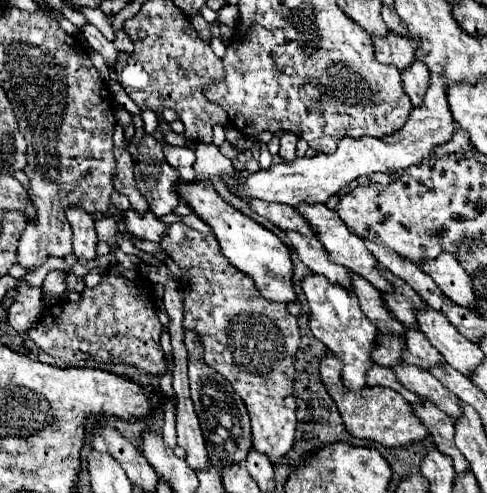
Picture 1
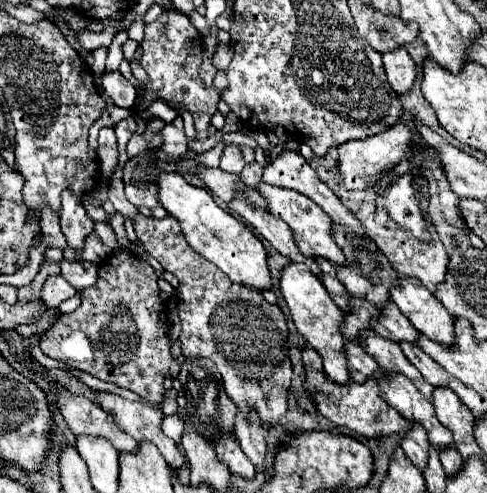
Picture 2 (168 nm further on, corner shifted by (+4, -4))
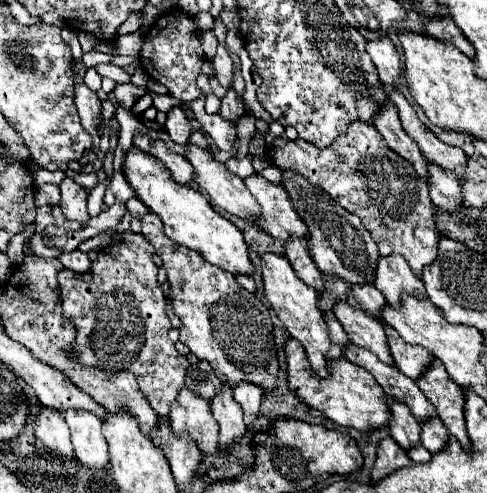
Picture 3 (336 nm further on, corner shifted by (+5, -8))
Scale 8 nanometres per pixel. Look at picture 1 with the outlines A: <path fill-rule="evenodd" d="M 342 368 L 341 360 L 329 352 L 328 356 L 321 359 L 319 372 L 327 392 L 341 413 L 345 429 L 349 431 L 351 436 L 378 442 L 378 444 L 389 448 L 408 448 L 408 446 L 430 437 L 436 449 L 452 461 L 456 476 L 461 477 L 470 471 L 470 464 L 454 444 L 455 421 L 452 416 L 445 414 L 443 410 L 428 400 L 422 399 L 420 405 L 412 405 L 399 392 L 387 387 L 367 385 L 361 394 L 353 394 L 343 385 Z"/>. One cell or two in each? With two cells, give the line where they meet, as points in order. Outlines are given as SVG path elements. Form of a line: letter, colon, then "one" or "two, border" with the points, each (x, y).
A: two, border (412, 405), (412, 410), (426, 427), (430, 436)

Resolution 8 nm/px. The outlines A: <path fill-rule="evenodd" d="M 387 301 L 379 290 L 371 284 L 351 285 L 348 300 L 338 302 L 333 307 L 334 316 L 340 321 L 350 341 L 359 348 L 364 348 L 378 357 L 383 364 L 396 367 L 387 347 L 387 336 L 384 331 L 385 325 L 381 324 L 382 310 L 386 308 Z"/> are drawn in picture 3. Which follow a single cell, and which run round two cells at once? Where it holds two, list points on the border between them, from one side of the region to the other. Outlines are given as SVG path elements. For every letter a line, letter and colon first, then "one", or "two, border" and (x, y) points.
A: two, border (346, 302), (359, 306), (380, 320)

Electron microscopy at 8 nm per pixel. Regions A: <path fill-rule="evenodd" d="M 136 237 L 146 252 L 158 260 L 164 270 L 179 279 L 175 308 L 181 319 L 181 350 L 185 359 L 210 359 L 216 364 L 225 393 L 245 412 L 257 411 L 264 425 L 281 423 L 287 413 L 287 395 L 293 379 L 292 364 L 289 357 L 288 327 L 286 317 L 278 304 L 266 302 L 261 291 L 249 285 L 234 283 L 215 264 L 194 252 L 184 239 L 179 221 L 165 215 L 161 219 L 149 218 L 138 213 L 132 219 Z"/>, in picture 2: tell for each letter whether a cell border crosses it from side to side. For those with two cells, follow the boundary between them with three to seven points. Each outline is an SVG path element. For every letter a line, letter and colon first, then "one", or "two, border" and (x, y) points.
A: one

